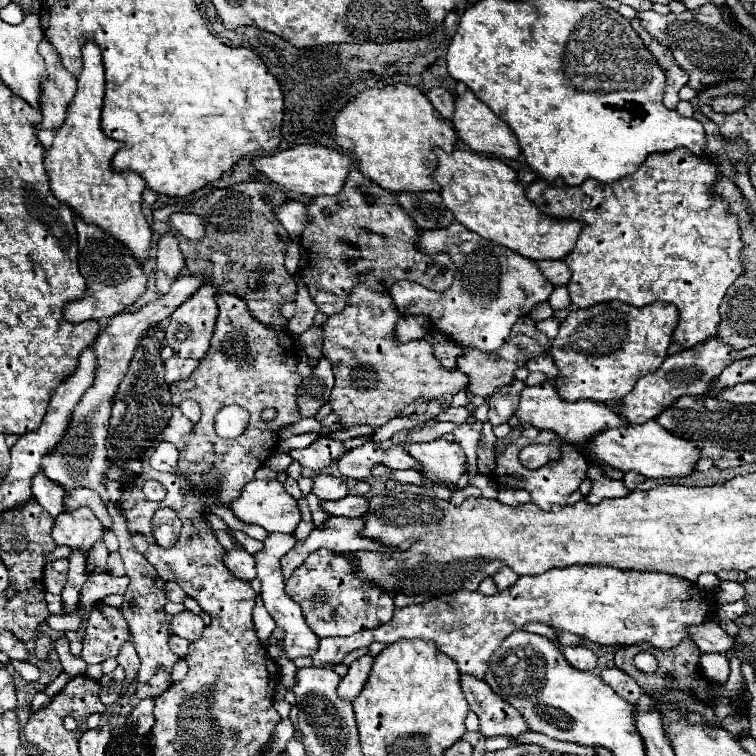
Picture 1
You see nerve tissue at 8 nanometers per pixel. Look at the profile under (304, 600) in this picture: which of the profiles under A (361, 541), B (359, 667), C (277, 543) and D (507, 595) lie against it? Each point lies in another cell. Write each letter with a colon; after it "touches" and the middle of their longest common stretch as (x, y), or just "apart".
A: touches (315, 551)
B: apart
C: touches (301, 612)
D: touches (362, 630)

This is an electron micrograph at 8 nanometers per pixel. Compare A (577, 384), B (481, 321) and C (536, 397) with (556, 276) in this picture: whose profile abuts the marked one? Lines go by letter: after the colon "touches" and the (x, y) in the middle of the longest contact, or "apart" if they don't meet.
A: apart
B: touches (544, 275)
C: apart

